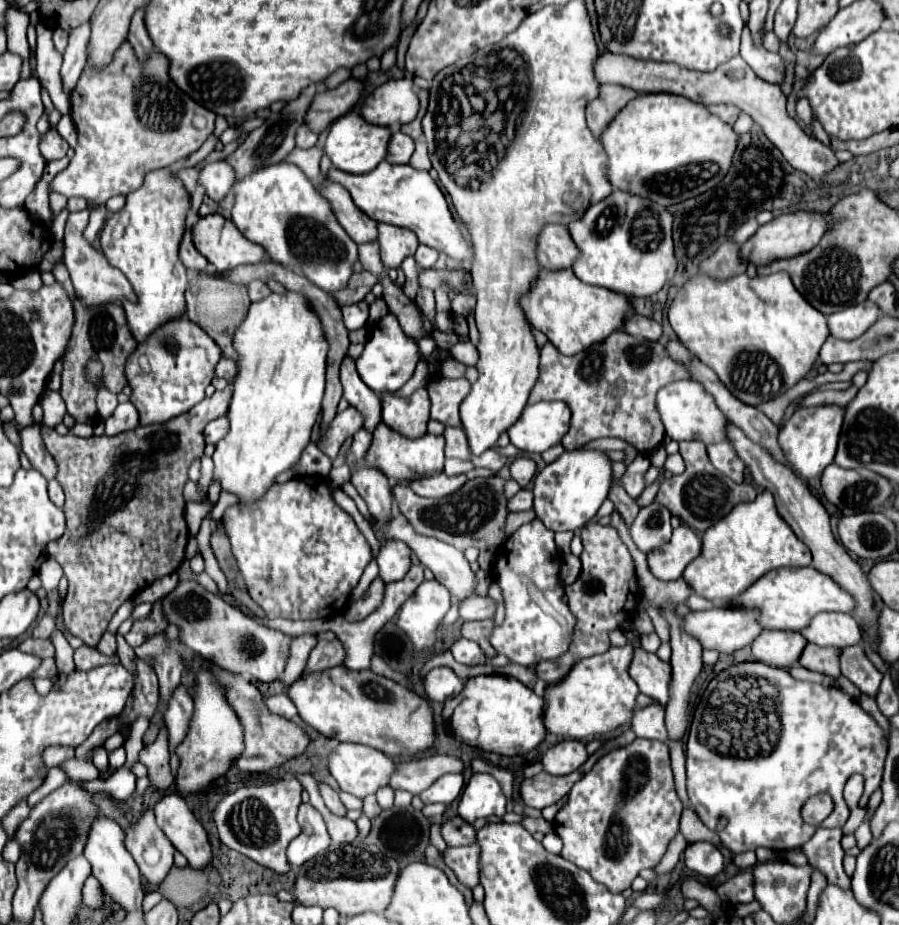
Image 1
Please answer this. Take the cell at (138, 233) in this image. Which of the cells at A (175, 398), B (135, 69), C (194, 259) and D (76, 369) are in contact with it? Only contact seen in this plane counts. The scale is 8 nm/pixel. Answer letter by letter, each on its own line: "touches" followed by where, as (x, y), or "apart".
A: touches (161, 326)
B: touches (145, 176)
C: touches (178, 252)
D: touches (127, 324)

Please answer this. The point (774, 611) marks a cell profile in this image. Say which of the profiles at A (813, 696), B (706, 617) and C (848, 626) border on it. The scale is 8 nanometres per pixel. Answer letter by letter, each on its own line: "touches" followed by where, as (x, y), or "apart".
A: apart
B: touches (750, 608)
C: touches (825, 612)

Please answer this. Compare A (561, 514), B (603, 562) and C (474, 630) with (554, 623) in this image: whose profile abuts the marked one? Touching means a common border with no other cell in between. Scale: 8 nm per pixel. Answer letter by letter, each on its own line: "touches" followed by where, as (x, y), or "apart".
A: touches (545, 525)
B: touches (570, 641)
C: touches (489, 640)

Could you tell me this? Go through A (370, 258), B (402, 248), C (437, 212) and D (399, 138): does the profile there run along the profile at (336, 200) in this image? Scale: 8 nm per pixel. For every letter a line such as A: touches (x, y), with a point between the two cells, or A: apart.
A: touches (366, 241)
B: touches (377, 231)
C: touches (352, 199)
D: apart

